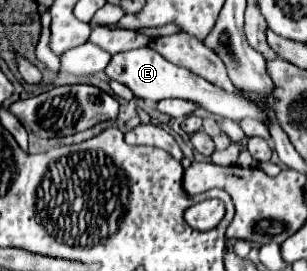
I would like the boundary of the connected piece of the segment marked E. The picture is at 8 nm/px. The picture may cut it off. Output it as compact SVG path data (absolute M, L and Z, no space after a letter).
M135 49L135 51L117 53L117 55L113 55L105 73L109 75L109 79L117 79L123 85L127 85L133 91L133 95L139 99L147 99L153 103L159 103L161 99L169 99L169 97L187 99L187 101L195 101L197 105L201 105L209 113L215 113L217 117L225 117L225 119L233 119L233 121L239 121L243 117L251 117L251 119L263 121L263 125L269 127L269 115L263 107L259 107L257 103L253 103L241 95L227 93L227 91L215 87L213 83L197 77L195 73L191 73L179 65L173 65L171 61L163 59L153 49Z

